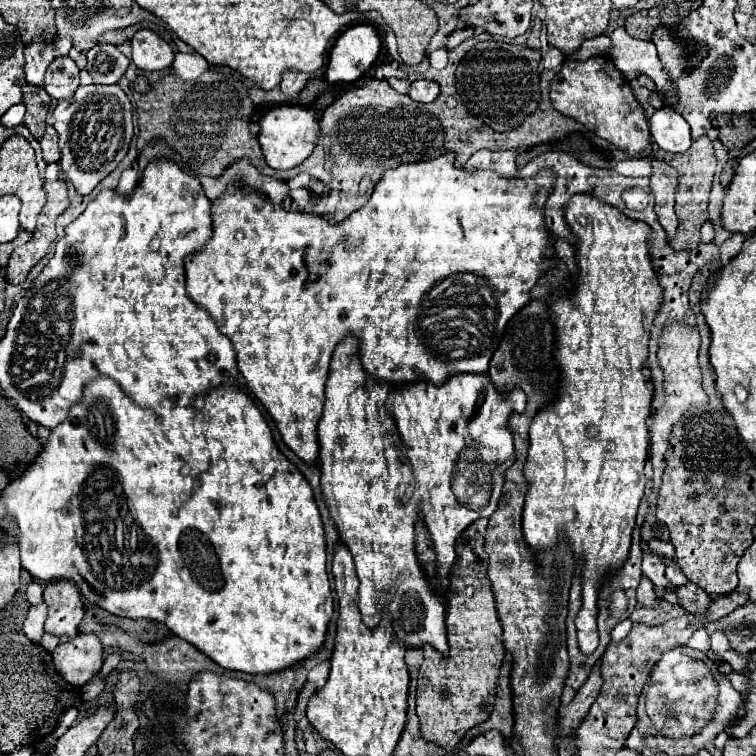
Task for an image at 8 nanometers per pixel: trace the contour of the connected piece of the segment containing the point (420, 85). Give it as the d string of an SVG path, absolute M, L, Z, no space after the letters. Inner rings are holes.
M415 81L411 83L411 89L409 89L409 97L413 101L419 101L419 103L431 103L435 97L439 95L439 85L435 81Z

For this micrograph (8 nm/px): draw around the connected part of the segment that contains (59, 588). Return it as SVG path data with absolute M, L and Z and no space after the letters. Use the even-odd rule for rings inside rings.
M69 581L49 583L43 591L43 599L49 607L45 633L55 637L75 637L85 613L77 587Z

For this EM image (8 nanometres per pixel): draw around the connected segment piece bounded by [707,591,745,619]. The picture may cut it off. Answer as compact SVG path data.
M729 593L729 595L723 595L723 597L717 597L713 603L711 603L711 607L709 607L709 611L707 611L707 617L709 619L719 619L719 617L723 617L723 615L727 615L727 613L731 613L735 607L739 607L739 605L745 605L745 595L739 595L739 593Z

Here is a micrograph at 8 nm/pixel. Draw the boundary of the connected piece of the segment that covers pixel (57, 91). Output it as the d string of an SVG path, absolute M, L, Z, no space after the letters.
M57 57L45 73L45 91L53 99L73 99L79 87L79 67L71 57Z

